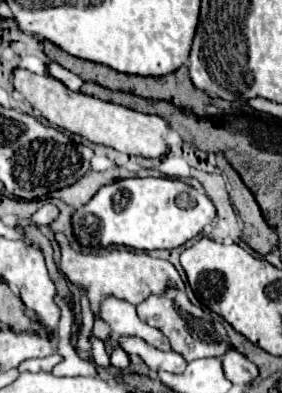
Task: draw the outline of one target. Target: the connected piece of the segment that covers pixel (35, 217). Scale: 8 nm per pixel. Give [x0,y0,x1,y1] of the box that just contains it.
[30,204,60,226]

